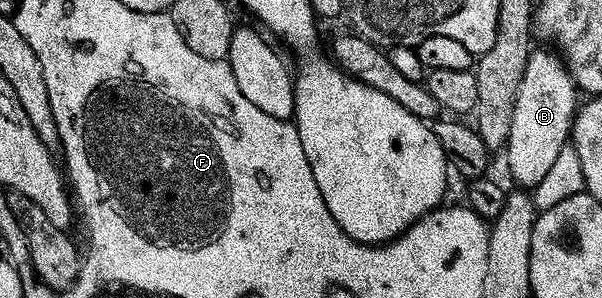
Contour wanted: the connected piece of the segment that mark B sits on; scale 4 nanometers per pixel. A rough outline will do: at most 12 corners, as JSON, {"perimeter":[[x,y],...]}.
{"perimeter":[[562,61],[528,64],[505,147],[517,185],[545,180],[580,91]]}

